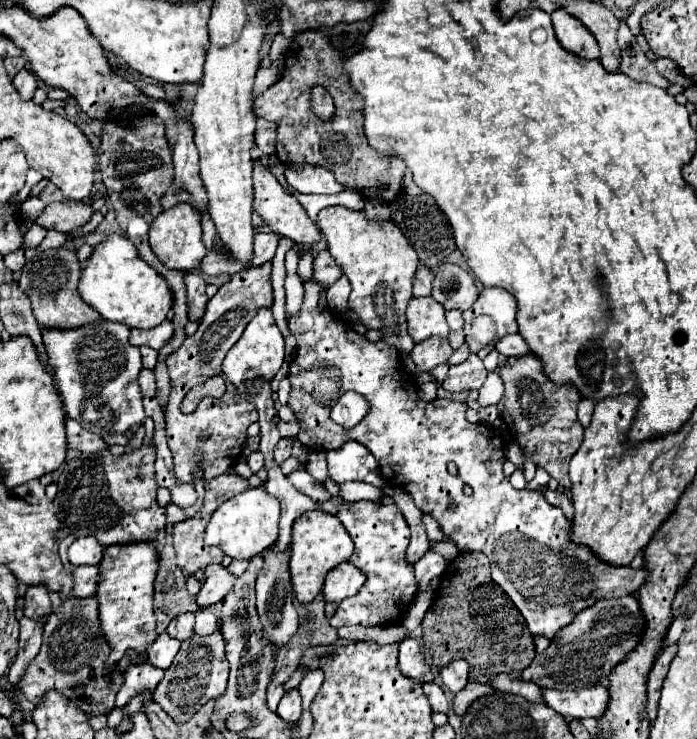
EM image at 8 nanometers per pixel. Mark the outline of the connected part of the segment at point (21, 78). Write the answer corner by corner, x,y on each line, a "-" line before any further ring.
21,70
15,78
13,78
13,86
15,86
15,90
19,92
19,96
21,96
21,100
31,100
33,98
33,94
35,94
35,90
37,90
37,76
33,74
33,72
29,72
29,70

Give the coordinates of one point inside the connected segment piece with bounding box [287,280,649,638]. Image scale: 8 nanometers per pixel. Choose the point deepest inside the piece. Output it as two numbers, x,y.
550,579

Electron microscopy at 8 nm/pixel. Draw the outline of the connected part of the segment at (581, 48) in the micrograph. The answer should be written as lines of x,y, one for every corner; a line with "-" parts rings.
557,8
551,14
553,28
557,34
557,40
561,46
581,58
599,58
599,46
597,40
593,40
593,34
571,14
565,14
561,8

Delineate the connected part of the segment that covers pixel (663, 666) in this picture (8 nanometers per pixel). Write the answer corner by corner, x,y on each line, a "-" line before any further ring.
671,644
671,646
663,648
661,654
657,656
655,664
653,664
651,670
649,670
649,676
647,676
647,706
645,706
645,712
647,712
649,722
655,720
657,702
659,702
659,690
661,690
663,678
665,678
665,674
667,674
667,668
669,668
675,652
677,652
677,644

